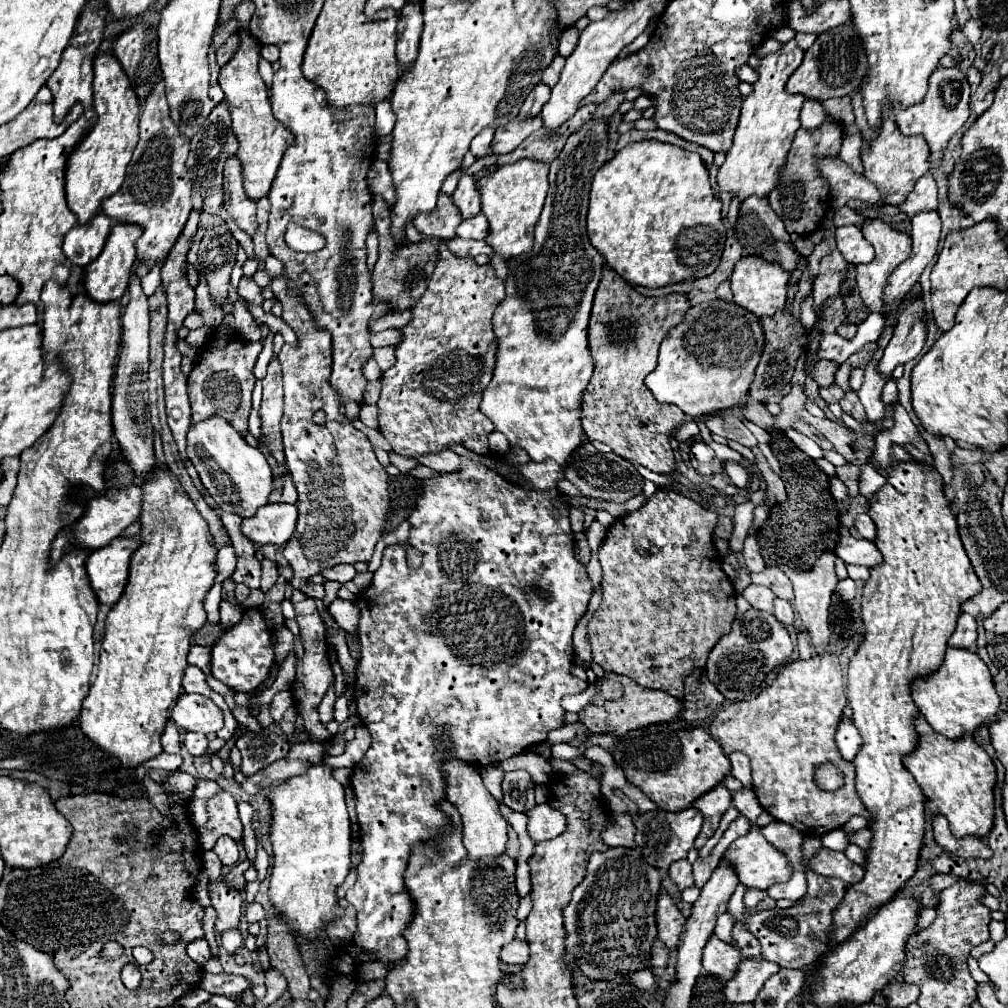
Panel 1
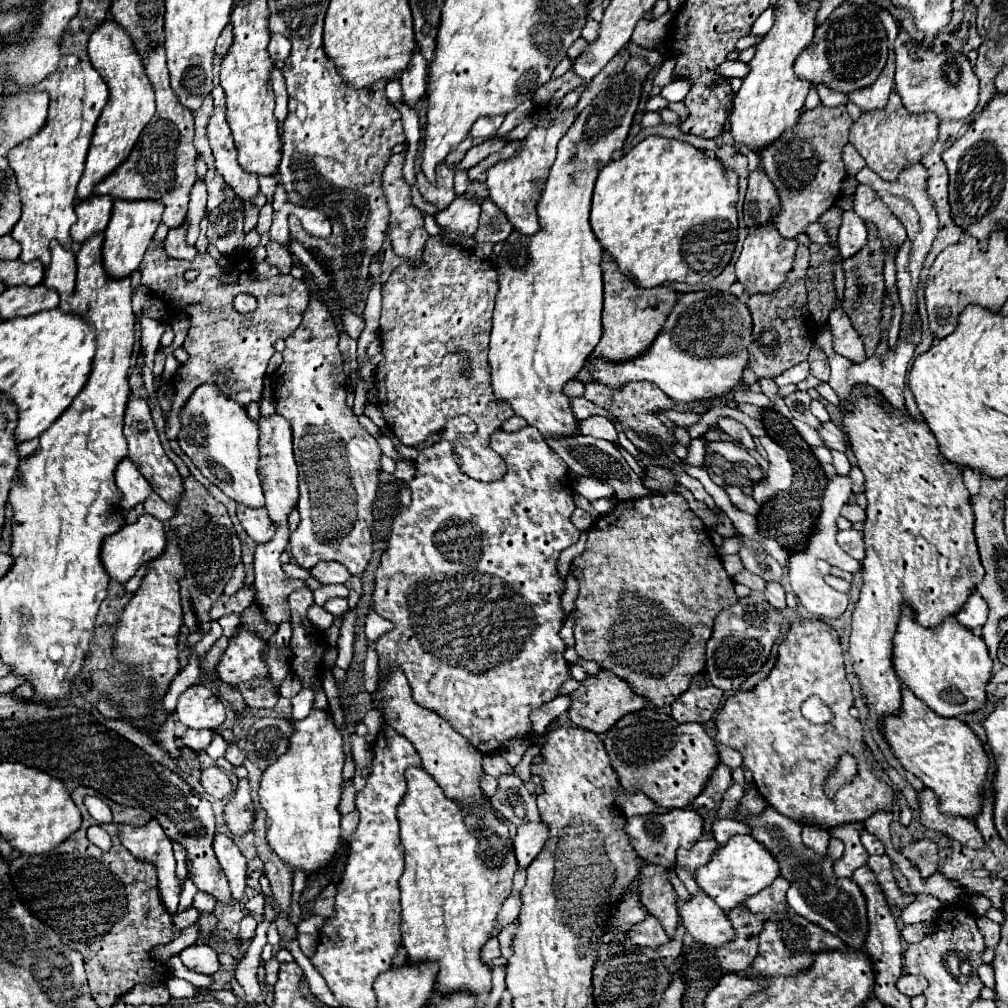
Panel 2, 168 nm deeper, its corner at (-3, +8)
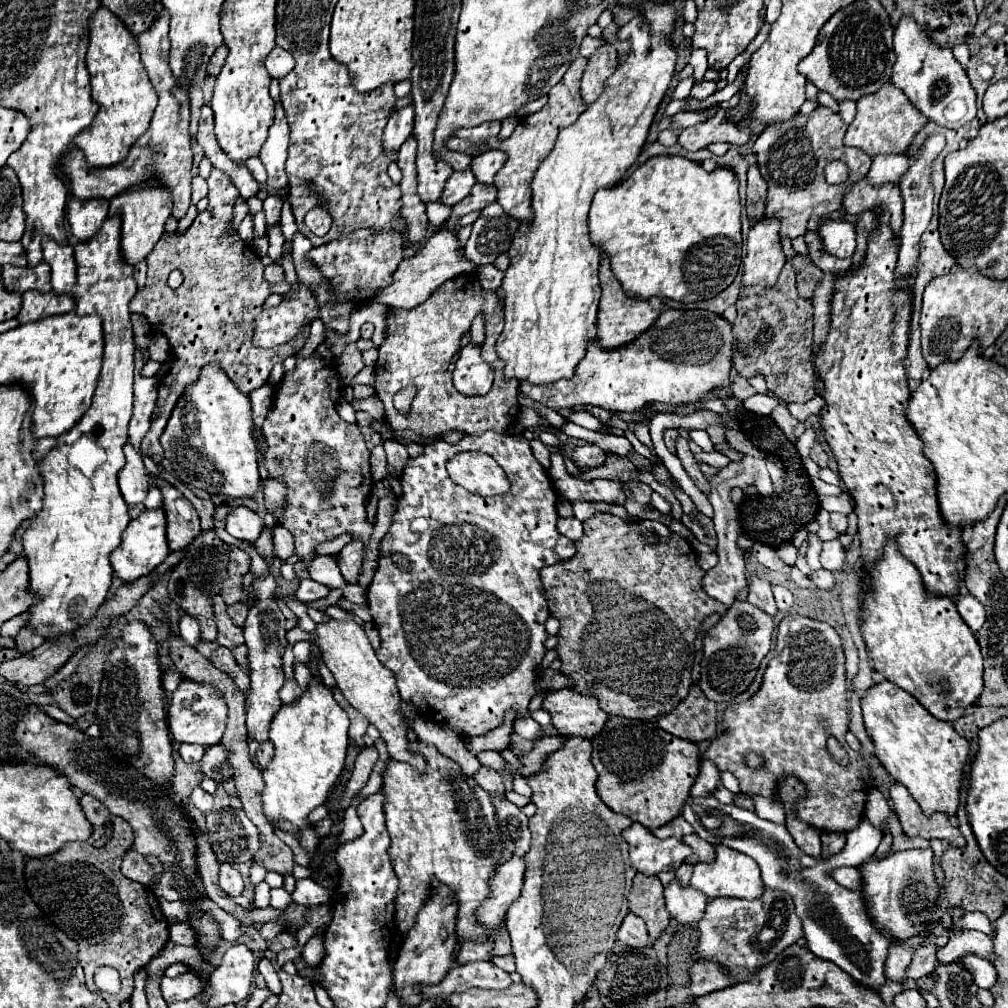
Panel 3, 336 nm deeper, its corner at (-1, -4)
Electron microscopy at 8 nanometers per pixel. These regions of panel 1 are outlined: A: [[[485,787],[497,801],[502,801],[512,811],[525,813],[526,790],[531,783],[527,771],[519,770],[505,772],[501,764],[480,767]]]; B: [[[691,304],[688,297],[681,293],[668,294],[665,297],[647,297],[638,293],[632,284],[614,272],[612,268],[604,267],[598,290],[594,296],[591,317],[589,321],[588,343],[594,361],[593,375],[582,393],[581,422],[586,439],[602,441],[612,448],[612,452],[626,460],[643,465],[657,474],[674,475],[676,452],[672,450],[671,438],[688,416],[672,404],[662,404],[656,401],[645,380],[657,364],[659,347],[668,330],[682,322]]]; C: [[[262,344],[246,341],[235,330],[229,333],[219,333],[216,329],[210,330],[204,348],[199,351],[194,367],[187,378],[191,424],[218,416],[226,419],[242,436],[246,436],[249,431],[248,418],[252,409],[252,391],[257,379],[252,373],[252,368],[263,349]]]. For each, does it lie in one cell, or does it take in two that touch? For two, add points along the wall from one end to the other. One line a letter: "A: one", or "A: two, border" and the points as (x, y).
A: two, border (505, 772), (500, 784), (502, 800)
B: one
C: one

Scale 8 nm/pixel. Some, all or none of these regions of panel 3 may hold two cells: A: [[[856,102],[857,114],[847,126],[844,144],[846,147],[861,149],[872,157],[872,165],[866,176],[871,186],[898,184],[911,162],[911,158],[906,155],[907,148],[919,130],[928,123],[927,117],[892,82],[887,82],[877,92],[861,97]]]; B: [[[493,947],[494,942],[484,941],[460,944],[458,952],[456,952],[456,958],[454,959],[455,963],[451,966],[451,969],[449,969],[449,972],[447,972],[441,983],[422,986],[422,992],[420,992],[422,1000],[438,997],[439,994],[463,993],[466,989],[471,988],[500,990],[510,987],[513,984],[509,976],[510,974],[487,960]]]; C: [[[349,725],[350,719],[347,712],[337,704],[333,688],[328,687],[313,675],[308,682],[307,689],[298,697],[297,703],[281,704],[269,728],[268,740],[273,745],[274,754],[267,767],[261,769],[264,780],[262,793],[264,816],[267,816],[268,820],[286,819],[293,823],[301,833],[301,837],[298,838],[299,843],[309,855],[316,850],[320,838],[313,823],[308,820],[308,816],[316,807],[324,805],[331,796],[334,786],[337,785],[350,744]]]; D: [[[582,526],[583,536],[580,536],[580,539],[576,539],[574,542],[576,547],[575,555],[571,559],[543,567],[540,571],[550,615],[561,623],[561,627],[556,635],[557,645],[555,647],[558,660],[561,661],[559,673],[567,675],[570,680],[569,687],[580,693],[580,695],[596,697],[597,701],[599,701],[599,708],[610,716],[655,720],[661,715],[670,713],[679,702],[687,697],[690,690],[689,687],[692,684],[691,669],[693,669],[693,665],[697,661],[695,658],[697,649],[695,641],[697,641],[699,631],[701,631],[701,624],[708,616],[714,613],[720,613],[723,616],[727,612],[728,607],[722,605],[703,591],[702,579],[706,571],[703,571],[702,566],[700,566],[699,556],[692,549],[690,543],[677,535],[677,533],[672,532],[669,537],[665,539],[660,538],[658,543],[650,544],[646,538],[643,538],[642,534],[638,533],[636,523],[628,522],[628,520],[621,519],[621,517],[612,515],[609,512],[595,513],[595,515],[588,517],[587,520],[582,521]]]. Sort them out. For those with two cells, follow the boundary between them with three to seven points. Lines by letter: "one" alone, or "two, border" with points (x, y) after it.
A: two, border (905, 154), (893, 152), (880, 153), (872, 158)
B: two, border (486, 960), (479, 959), (465, 964), (455, 963)
C: one
D: one

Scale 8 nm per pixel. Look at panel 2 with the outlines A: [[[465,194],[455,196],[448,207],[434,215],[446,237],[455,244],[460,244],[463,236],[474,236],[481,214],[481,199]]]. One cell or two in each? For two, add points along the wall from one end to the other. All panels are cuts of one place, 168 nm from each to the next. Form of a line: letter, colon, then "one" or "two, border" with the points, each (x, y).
A: one

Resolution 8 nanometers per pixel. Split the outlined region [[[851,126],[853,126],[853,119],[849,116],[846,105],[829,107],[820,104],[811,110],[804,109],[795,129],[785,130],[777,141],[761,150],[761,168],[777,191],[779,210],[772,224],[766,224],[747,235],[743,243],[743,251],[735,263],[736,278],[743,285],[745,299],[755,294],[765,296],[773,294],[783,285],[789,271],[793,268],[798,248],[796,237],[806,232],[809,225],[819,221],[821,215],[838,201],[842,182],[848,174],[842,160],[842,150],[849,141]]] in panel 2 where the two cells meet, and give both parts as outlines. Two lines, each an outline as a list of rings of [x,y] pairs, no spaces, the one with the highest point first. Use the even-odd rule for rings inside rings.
[[[820,104],[811,110],[804,109],[795,129],[785,130],[777,141],[761,150],[762,171],[773,183],[779,200],[778,214],[772,224],[783,237],[796,238],[806,232],[809,225],[819,221],[821,215],[838,201],[842,182],[848,174],[842,160],[842,150],[849,141],[851,126],[853,126],[853,119],[849,116],[846,105],[829,107]]]
[[[766,224],[750,232],[744,242],[743,251],[734,268],[737,281],[743,285],[745,299],[755,294],[767,296],[775,293],[783,285],[789,271],[793,268],[798,248],[796,238],[783,237],[774,224]]]

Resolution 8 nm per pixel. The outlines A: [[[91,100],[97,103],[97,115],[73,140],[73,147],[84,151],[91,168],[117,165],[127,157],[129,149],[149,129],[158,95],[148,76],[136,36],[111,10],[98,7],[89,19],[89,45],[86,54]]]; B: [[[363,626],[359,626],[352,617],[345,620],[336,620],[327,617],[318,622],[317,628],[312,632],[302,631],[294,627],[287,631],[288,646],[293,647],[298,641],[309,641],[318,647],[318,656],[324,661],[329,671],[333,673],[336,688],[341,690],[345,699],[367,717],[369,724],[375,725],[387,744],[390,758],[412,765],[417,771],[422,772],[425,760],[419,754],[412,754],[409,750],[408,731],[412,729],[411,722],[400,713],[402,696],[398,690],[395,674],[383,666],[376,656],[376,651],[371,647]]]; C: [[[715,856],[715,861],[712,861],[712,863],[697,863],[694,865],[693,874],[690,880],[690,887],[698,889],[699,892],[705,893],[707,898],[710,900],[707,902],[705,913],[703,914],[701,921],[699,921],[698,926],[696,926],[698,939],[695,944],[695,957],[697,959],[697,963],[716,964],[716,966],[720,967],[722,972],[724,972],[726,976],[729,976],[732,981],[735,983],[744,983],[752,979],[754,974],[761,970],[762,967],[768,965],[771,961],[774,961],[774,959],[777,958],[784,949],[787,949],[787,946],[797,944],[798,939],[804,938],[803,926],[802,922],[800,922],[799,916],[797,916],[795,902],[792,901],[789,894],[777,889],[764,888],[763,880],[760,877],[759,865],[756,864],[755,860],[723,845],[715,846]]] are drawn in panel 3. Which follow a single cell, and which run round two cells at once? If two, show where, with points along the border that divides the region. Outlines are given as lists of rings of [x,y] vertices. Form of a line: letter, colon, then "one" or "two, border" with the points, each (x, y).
A: one
B: one
C: two, border (764, 888), (759, 896), (752, 899), (722, 896), (709, 899)

